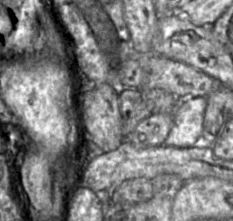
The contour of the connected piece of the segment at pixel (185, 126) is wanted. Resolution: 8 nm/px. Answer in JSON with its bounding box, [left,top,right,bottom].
[162,96,206,148]

